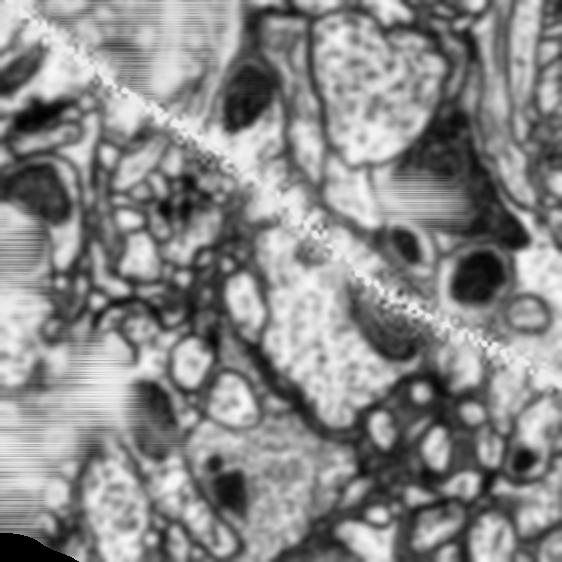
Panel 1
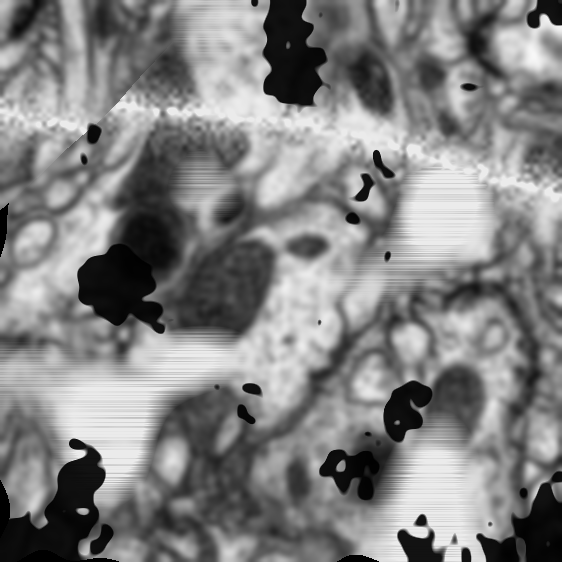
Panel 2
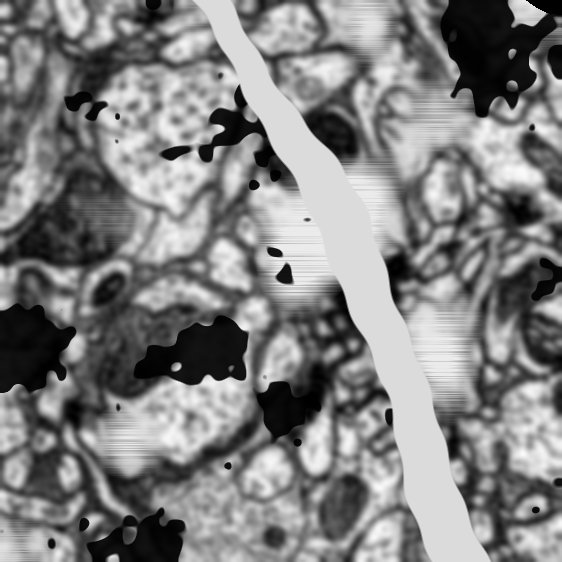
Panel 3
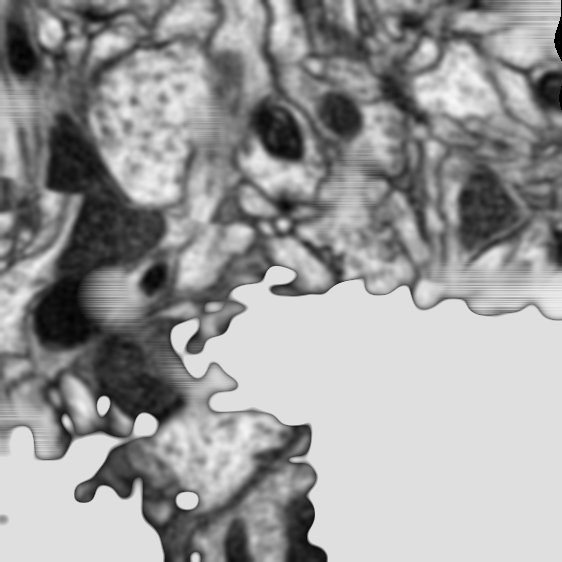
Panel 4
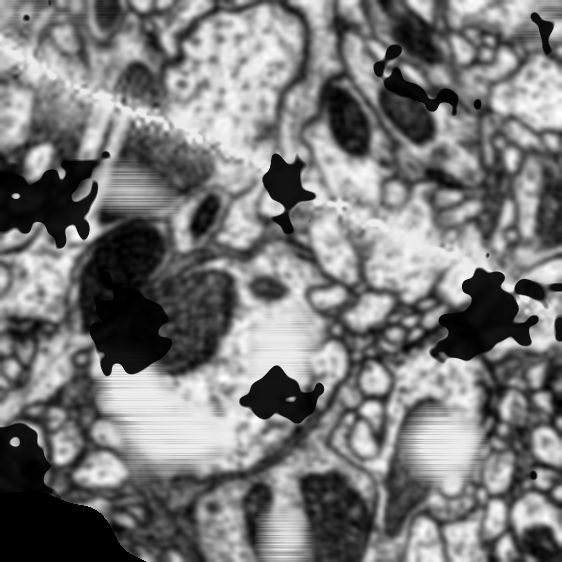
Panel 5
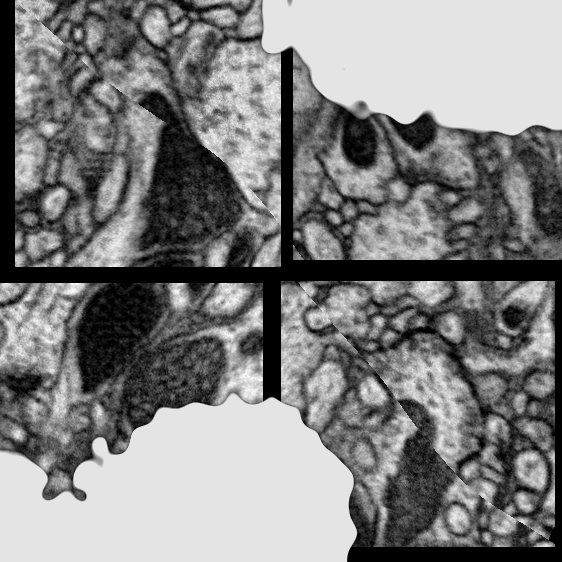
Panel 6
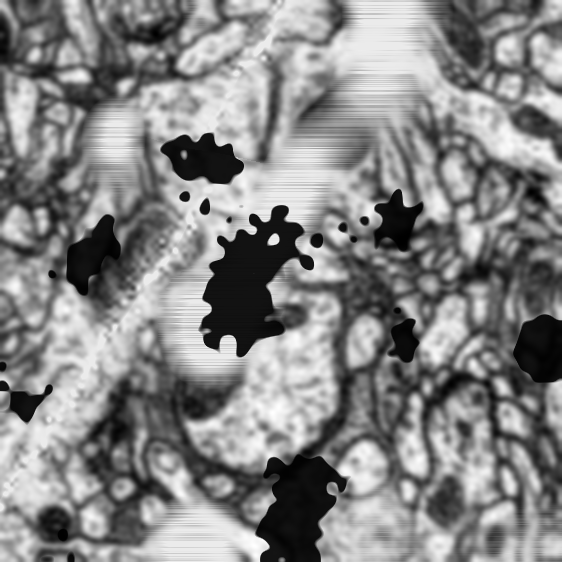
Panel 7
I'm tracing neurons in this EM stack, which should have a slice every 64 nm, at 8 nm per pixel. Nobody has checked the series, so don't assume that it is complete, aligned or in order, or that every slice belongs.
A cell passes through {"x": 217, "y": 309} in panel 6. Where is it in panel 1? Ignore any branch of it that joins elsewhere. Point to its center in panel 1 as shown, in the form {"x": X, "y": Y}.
{"x": 350, "y": 192}

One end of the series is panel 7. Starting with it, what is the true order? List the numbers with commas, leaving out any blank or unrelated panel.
7, 3, 1, 2, 4, 5, 6

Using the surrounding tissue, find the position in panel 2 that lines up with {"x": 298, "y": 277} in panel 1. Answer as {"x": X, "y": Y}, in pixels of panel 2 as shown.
{"x": 319, "y": 264}

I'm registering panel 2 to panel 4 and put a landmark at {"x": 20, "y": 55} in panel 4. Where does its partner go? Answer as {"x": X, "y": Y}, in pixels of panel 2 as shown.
{"x": 104, "y": 21}

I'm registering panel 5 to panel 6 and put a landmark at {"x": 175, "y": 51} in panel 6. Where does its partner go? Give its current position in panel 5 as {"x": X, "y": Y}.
{"x": 163, "y": 22}

